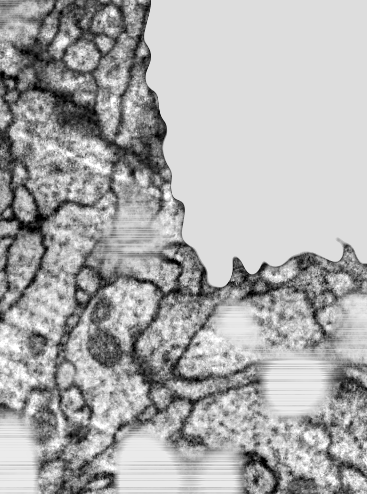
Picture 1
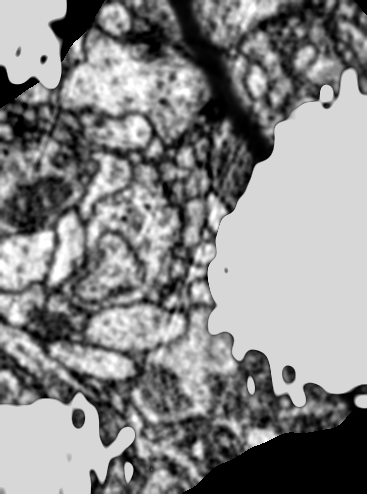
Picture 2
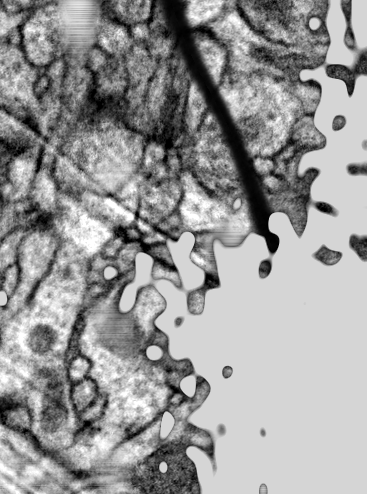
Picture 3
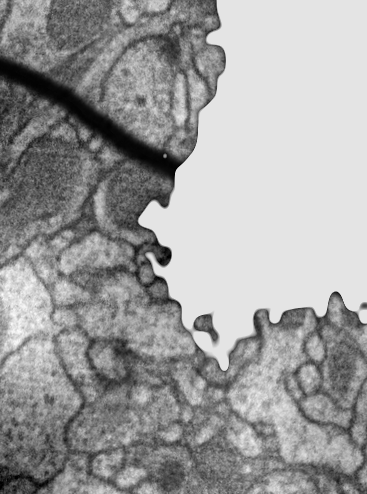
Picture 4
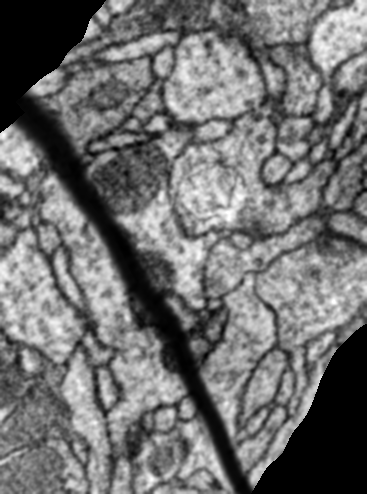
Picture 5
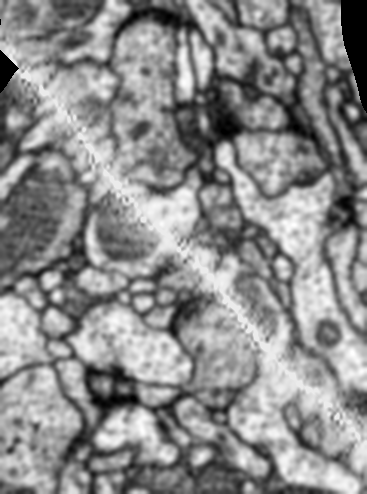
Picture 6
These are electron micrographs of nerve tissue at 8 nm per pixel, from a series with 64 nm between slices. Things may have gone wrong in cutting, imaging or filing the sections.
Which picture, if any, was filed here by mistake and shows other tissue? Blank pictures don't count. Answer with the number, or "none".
2

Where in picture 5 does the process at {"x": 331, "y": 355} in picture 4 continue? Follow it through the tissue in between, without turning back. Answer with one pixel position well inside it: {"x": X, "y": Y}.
{"x": 159, "y": 457}

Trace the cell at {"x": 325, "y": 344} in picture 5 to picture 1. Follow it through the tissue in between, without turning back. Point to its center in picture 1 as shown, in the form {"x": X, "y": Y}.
{"x": 19, "y": 175}

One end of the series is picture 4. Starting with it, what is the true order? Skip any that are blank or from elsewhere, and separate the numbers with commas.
4, 6, 3, 1, 5

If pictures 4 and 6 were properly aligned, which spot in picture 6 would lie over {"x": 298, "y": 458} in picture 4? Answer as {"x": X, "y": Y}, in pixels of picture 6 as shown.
{"x": 297, "y": 481}

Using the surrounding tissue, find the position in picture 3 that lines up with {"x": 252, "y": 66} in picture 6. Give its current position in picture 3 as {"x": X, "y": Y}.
{"x": 137, "y": 61}

